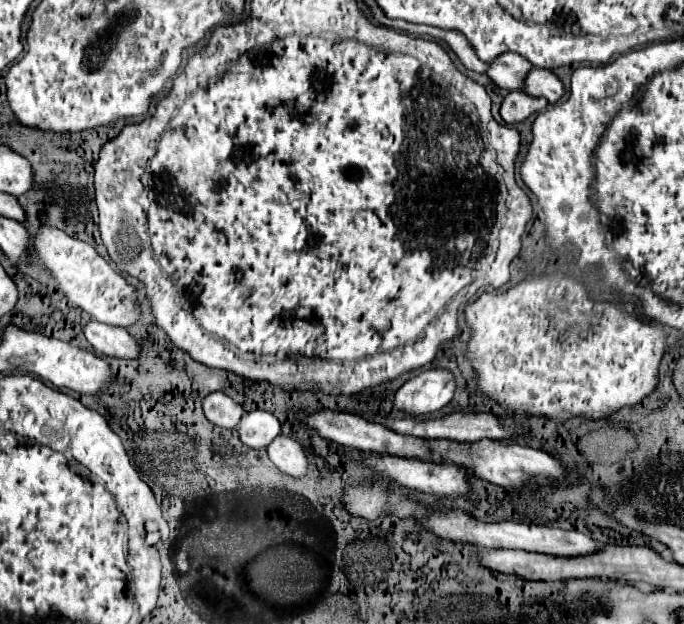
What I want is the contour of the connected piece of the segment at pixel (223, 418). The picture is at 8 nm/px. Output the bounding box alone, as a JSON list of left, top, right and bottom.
[203,393,245,429]

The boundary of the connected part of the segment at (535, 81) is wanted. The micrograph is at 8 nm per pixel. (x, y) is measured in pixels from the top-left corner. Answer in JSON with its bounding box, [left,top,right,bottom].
[523,69,565,103]

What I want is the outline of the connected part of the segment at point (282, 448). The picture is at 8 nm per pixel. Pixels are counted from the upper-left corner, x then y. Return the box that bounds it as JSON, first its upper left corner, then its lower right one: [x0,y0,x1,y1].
[269,435,309,477]

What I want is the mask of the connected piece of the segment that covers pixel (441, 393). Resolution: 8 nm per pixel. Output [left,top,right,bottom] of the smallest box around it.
[393,369,455,417]

